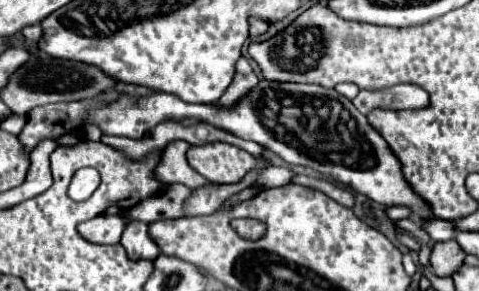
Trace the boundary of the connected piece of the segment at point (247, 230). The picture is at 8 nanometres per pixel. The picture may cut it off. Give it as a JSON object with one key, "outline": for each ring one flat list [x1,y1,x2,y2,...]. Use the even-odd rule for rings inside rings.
{"outline":[[235,219,231,225,245,239,261,239,267,231,265,223,257,221,257,219]]}

